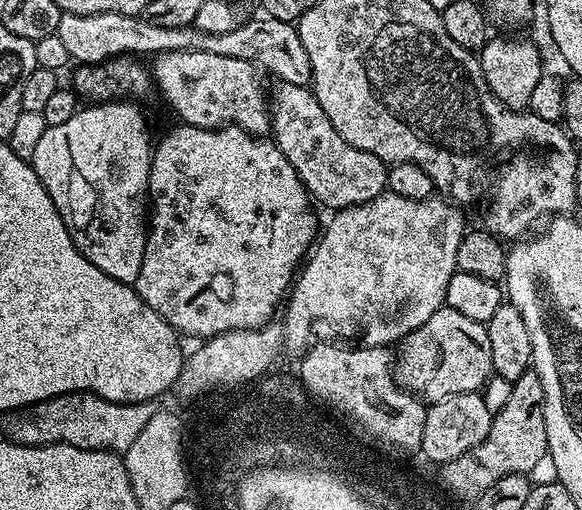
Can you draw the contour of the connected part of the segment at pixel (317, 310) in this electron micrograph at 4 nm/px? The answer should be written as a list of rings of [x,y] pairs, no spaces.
[[[388,190],[376,196],[372,202],[334,211],[330,215],[333,217],[329,225],[326,228],[324,225],[288,293],[283,308],[284,347],[297,354],[304,353],[310,343],[309,331],[316,320],[326,320],[329,324],[349,324],[351,331],[361,335],[360,343],[366,348],[396,345],[407,334],[423,326],[423,322],[427,322],[435,310],[445,307],[447,282],[451,282],[457,271],[455,250],[459,250],[459,242],[467,231],[465,216],[461,212],[464,211],[458,205],[445,198],[412,200]]]

